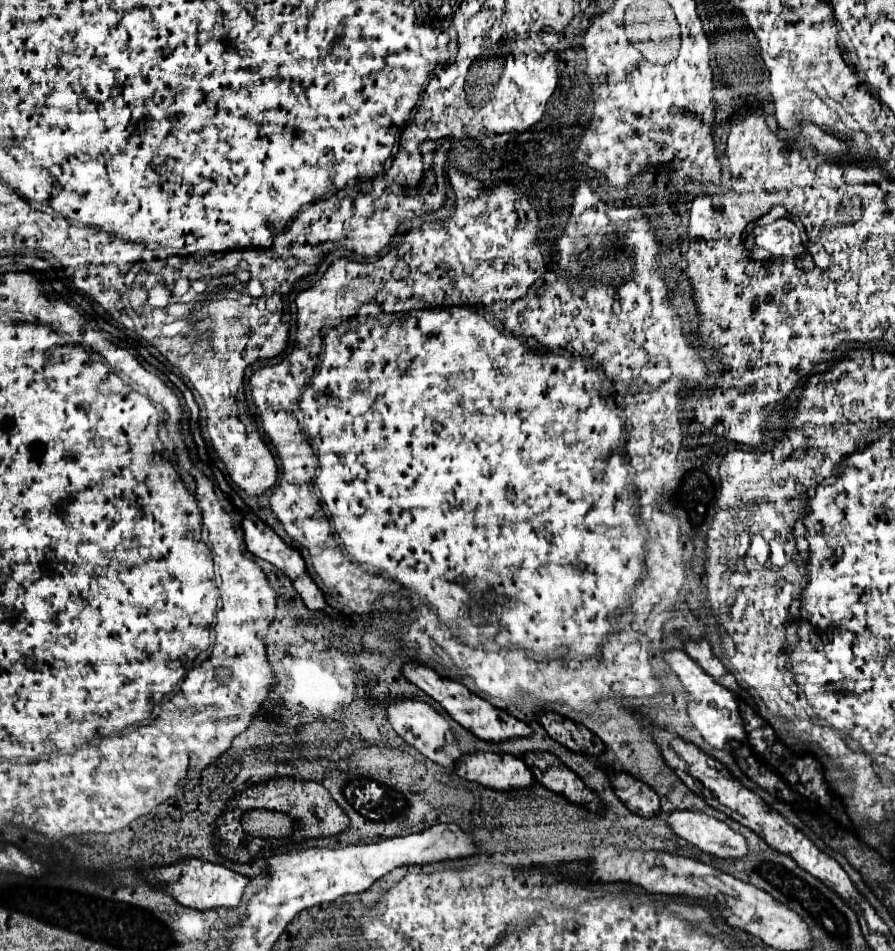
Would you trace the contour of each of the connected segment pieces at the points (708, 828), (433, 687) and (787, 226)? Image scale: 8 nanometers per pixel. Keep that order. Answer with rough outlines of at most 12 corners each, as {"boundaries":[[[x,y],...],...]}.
{"boundaries":[[[676,811],[676,835],[714,857],[744,859],[746,839],[716,817]],[[404,665],[408,681],[482,741],[530,737],[524,721],[436,671]],[[794,221],[754,227],[756,247],[788,255],[800,243]]]}

